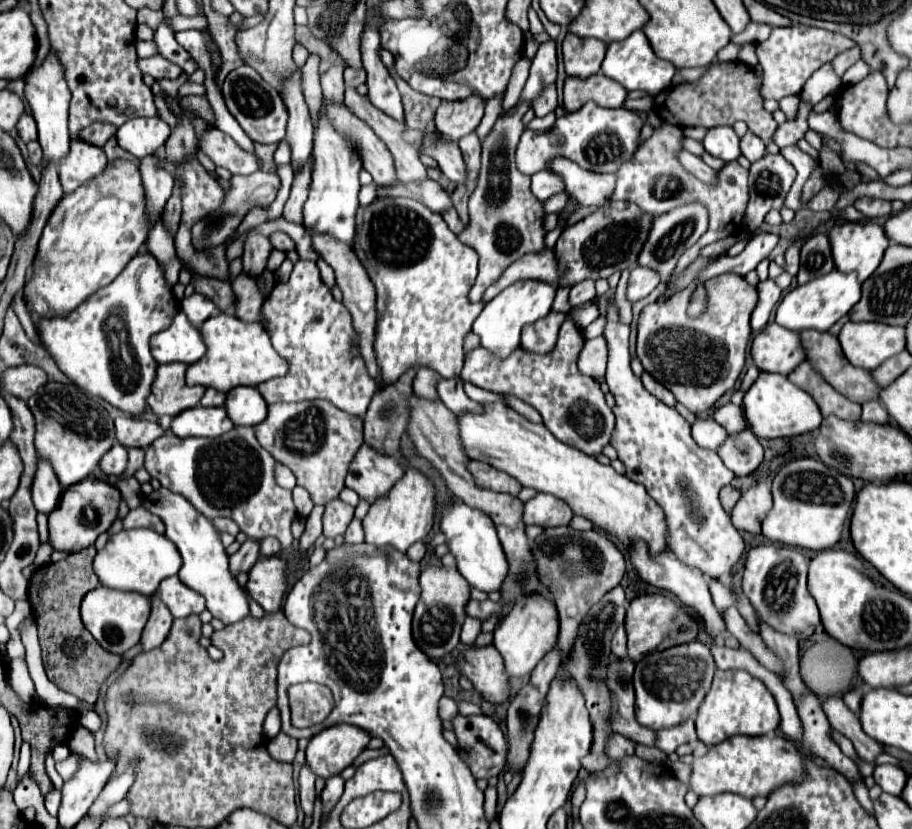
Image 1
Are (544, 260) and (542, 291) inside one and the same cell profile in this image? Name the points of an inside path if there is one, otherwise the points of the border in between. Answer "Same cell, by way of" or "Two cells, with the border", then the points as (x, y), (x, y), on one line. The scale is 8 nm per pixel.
Two cells, with the border (485, 303), (495, 298), (504, 288), (508, 288), (508, 286), (519, 281), (525, 281), (525, 279), (549, 282), (558, 288)

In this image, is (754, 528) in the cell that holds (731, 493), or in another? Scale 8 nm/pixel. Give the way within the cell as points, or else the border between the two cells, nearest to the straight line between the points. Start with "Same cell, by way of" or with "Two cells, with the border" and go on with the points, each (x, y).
Two cells, with the border (730, 513), (732, 511), (732, 508), (734, 508), (734, 506), (738, 503), (738, 500), (741, 498), (742, 489)

